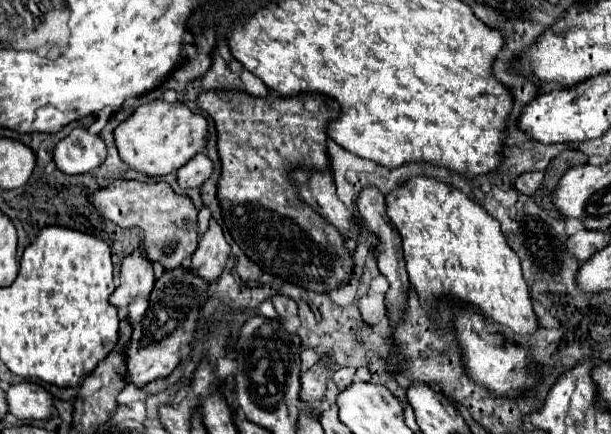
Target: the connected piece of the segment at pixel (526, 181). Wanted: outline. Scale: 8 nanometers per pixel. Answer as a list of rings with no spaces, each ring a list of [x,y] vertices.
[[[529,171],[515,179],[515,189],[523,195],[533,195],[535,189],[541,185],[541,181],[543,181],[543,171]]]

